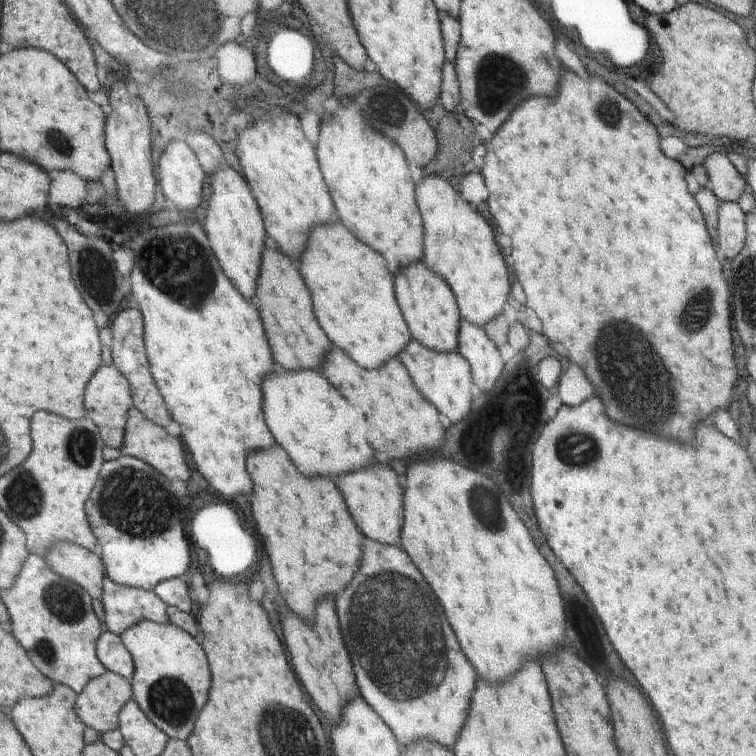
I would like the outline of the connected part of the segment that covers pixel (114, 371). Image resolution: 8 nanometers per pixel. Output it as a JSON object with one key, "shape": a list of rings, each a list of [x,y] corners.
{"shape":[[[114,363],[102,366],[89,384],[85,401],[88,416],[101,427],[105,436],[105,444],[123,450],[129,425],[129,414],[135,406],[133,386],[130,384],[129,378],[126,378],[126,375]]]}

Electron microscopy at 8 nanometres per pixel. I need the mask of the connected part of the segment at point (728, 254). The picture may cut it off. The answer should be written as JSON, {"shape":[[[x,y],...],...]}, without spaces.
{"shape":[[[724,201],[719,203],[718,252],[724,258],[733,259],[744,246],[746,240],[747,214],[740,209],[737,202]]]}

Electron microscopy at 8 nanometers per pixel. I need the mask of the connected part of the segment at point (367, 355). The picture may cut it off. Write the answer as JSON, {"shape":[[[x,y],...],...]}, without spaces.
{"shape":[[[339,218],[338,221],[332,219],[313,228],[313,232],[309,234],[308,245],[299,256],[299,262],[302,278],[312,295],[317,321],[326,334],[330,334],[330,342],[334,342],[334,346],[342,346],[342,350],[350,354],[354,362],[358,362],[361,367],[378,368],[408,345],[412,335],[400,304],[396,304],[395,284],[392,284],[392,274],[386,270],[386,259],[374,252],[370,246],[362,244]]]}

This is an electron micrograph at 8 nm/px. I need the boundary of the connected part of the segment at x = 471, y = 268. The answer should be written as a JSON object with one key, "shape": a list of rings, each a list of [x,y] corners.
{"shape":[[[436,173],[420,177],[418,206],[425,219],[424,264],[438,273],[453,290],[461,318],[484,326],[497,317],[510,294],[510,280],[490,224],[476,214],[446,178]]]}

